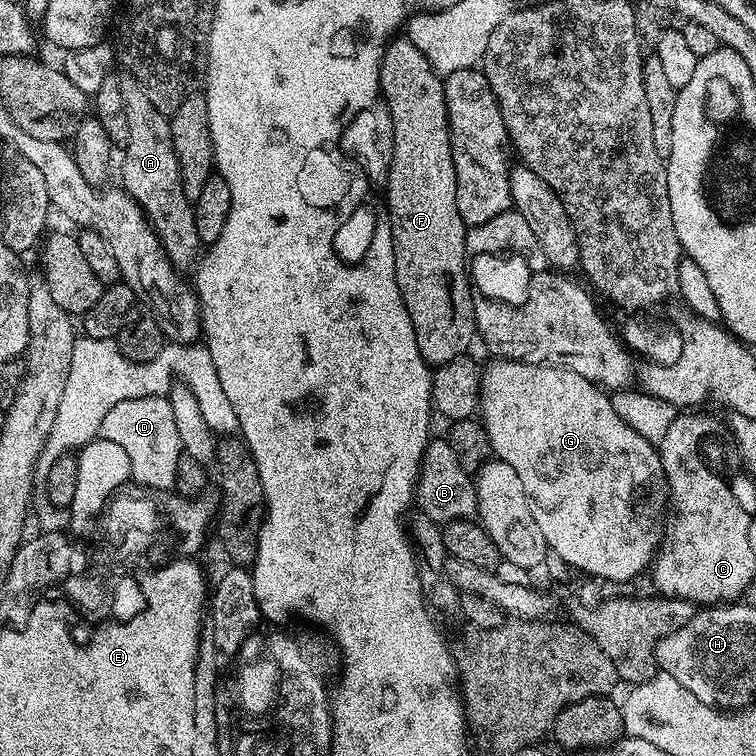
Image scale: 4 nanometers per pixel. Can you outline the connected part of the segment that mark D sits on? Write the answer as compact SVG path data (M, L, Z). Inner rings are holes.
M167 395L123 400L118 402L118 406L110 406L110 410L106 410L106 418L102 418L98 436L126 450L126 458L133 462L135 474L140 480L148 484L155 482L161 489L175 489L182 449L178 422L174 422L172 402Z

